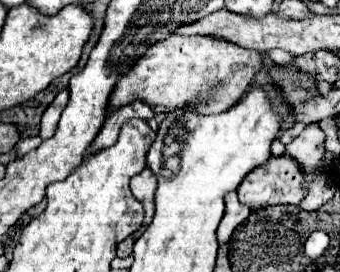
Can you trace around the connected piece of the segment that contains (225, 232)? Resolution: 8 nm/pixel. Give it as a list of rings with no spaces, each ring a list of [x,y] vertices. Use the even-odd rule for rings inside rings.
[[[237,191],[227,193],[227,197],[225,197],[225,215],[223,215],[221,225],[219,225],[219,229],[217,229],[217,239],[219,239],[219,243],[227,243],[227,241],[231,239],[231,233],[235,231],[235,227],[241,225],[241,223],[249,217],[249,213],[251,213],[251,209],[249,209],[247,205],[243,207],[243,205],[239,203]]]

